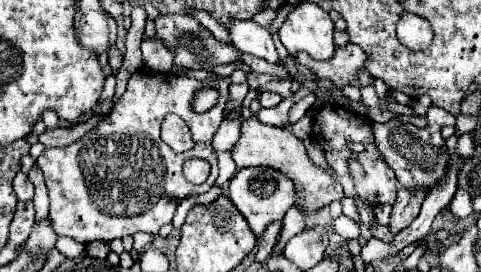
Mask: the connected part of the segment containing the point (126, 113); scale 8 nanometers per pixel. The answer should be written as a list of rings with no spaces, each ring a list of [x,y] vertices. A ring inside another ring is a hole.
[[[135,71],[129,79],[127,91],[97,129],[67,147],[49,147],[39,155],[37,167],[43,171],[49,191],[49,221],[53,231],[87,245],[93,241],[109,243],[139,231],[157,233],[163,225],[171,223],[181,199],[207,193],[217,179],[217,157],[213,155],[211,139],[223,121],[229,85],[231,81],[203,83],[171,73],[159,75]],[[201,89],[217,89],[219,101],[209,111],[195,113],[191,111],[191,99]],[[171,111],[183,117],[191,129],[195,149],[175,153],[165,141],[161,141],[161,123]],[[193,157],[211,163],[211,175],[203,185],[193,185],[183,177],[183,161]]]

